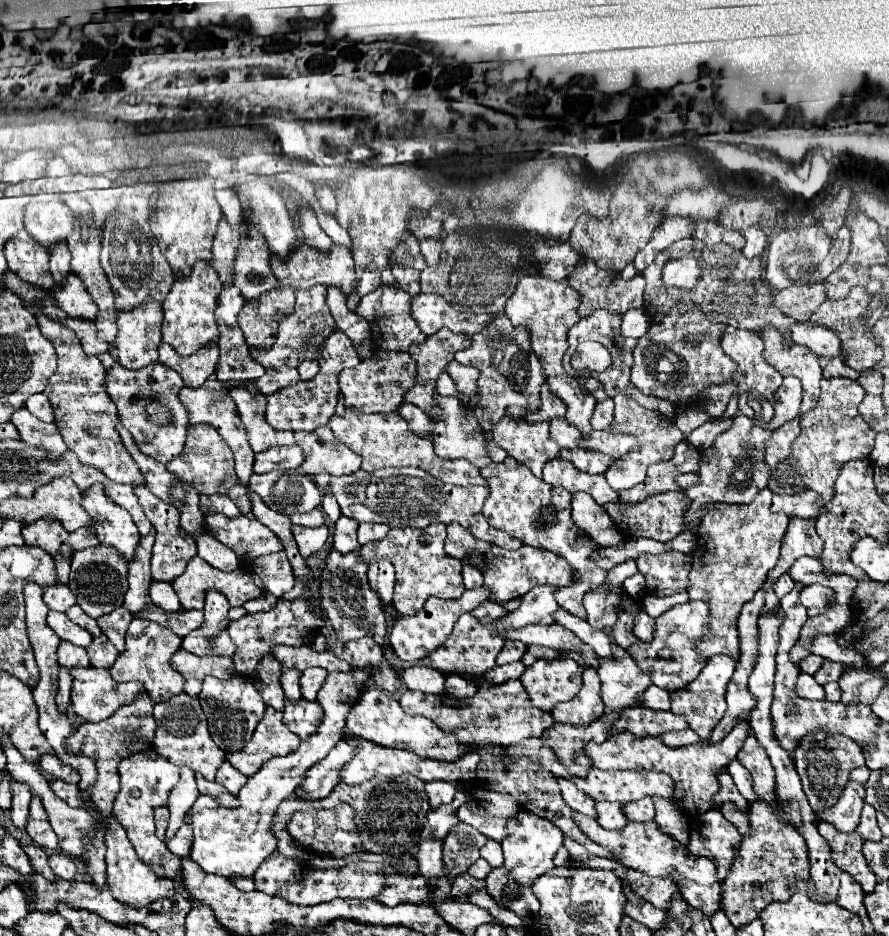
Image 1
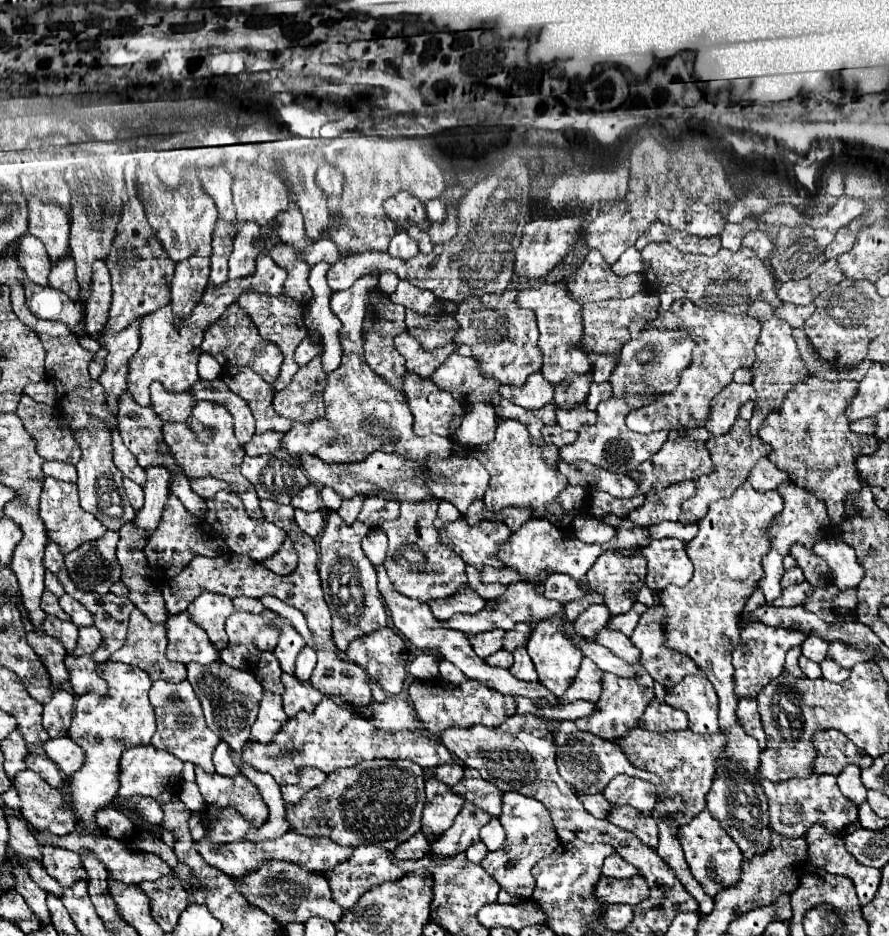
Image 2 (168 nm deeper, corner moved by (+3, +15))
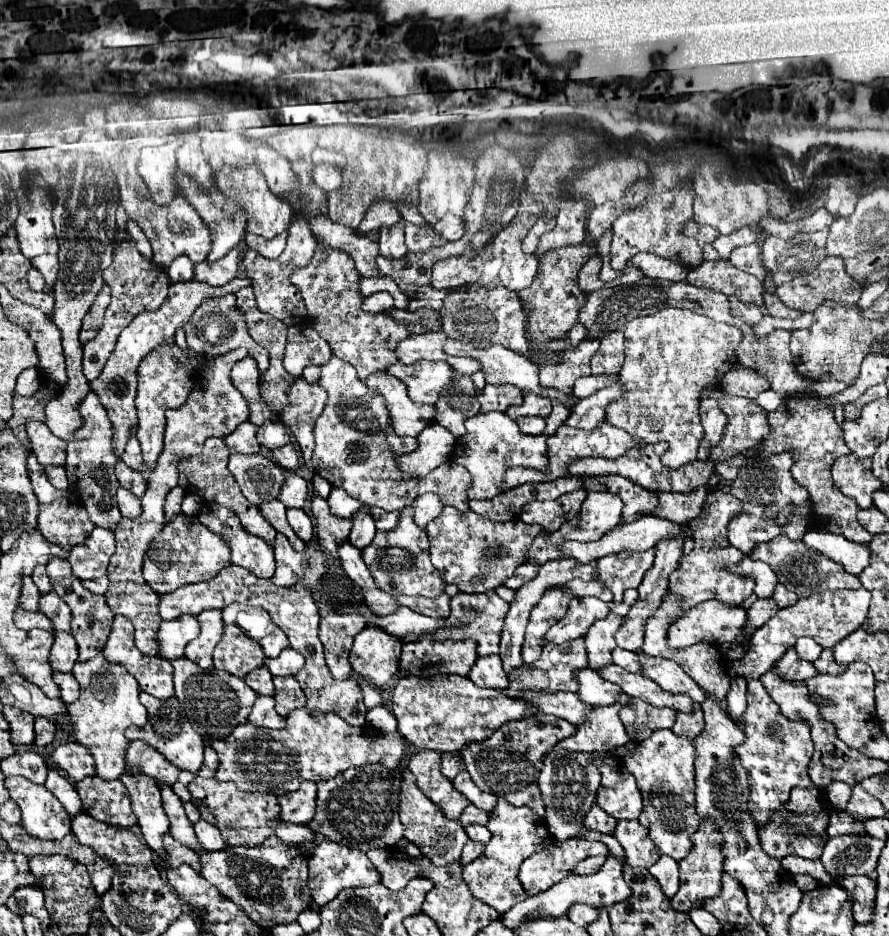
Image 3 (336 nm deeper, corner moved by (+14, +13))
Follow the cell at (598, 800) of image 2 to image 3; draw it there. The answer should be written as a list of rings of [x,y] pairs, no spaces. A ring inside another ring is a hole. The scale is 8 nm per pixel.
[[[593,805],[589,815],[585,817],[585,825],[589,827],[589,831],[601,831],[605,835],[611,835],[613,827],[617,825],[617,821],[613,817],[609,817],[601,807]]]

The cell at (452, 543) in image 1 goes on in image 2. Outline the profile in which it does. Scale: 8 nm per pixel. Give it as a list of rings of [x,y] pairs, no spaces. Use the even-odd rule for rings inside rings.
[[[440,501],[438,517],[436,517],[434,525],[436,525],[436,529],[442,529],[444,525],[448,525],[448,523],[452,523],[452,521],[460,519],[460,517],[462,517],[462,513],[460,513],[452,503],[448,503],[448,501]]]

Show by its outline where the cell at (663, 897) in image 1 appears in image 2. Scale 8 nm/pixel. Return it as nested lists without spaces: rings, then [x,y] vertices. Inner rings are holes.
[[[612,855],[612,857],[608,857],[606,861],[604,861],[604,865],[602,865],[602,873],[606,875],[606,877],[616,877],[616,879],[628,879],[628,877],[634,877],[634,875],[638,875],[638,869],[634,867],[634,865],[630,865],[630,863],[626,863],[620,855]]]

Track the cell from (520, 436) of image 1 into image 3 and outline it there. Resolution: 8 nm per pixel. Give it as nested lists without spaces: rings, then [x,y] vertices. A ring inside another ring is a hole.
[[[525,393],[523,405],[507,409],[507,415],[511,419],[519,419],[519,417],[527,417],[527,415],[549,417],[549,413],[551,413],[551,399],[545,395],[529,395],[529,393]]]

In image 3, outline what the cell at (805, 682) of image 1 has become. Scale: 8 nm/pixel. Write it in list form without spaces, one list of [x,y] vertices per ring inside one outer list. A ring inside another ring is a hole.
[[[791,647],[791,649],[785,651],[785,655],[773,665],[773,673],[775,673],[775,675],[781,675],[783,681],[801,683],[801,681],[807,681],[809,677],[815,677],[815,675],[817,675],[817,669],[813,667],[813,663],[799,659],[797,653],[795,653],[795,649]]]

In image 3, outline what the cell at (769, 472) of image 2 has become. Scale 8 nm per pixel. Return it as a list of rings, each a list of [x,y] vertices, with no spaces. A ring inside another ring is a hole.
[[[735,457],[735,459],[727,459],[727,461],[721,461],[721,463],[715,463],[715,471],[719,473],[719,475],[723,475],[729,483],[731,481],[735,481],[735,477],[737,477],[737,471],[739,471],[739,467],[741,467],[741,461],[743,461],[743,457]]]

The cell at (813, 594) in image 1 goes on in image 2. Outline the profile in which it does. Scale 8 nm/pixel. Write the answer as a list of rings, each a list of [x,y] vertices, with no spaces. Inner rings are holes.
[[[808,581],[790,585],[788,589],[782,591],[782,595],[778,597],[778,601],[774,601],[772,605],[774,605],[774,607],[796,607],[796,605],[802,605],[802,603],[814,593],[814,589],[816,589],[816,587],[810,585]]]

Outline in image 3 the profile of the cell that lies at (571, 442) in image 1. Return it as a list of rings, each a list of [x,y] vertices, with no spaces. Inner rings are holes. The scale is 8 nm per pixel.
[[[585,337],[577,347],[567,347],[561,353],[561,363],[557,367],[539,367],[541,387],[553,387],[557,391],[571,393],[575,379],[591,375],[589,359],[597,351],[599,341]]]

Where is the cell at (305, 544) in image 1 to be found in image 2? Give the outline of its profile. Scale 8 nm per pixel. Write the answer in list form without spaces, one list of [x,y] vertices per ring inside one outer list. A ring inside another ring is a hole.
[[[296,509],[296,525],[310,537],[318,537],[322,525],[324,525],[324,517],[320,511],[314,511],[314,513],[306,513],[302,509]]]

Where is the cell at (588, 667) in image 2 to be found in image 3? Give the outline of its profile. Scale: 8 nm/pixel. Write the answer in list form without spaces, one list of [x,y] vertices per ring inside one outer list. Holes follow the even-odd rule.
[[[589,669],[577,671],[577,679],[579,679],[577,695],[585,703],[595,705],[595,707],[609,705],[609,703],[613,703],[613,699],[617,699],[617,695],[623,693],[617,685],[601,679],[601,675],[597,675],[595,671],[589,671]]]

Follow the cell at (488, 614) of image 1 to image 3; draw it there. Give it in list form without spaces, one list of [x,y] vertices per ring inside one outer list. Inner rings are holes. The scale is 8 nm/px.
[[[439,595],[437,599],[425,599],[425,597],[395,597],[399,605],[405,605],[421,615],[429,617],[447,617],[449,615],[449,597]]]

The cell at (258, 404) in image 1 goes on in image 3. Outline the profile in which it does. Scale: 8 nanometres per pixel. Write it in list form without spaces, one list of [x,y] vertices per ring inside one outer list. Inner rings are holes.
[[[247,357],[243,361],[239,361],[233,371],[231,371],[231,381],[233,385],[241,391],[241,395],[245,397],[247,405],[249,405],[249,421],[255,425],[261,425],[265,419],[277,421],[279,415],[269,411],[269,407],[265,407],[265,401],[261,399],[259,393],[259,371],[257,371],[257,363],[253,357]]]

